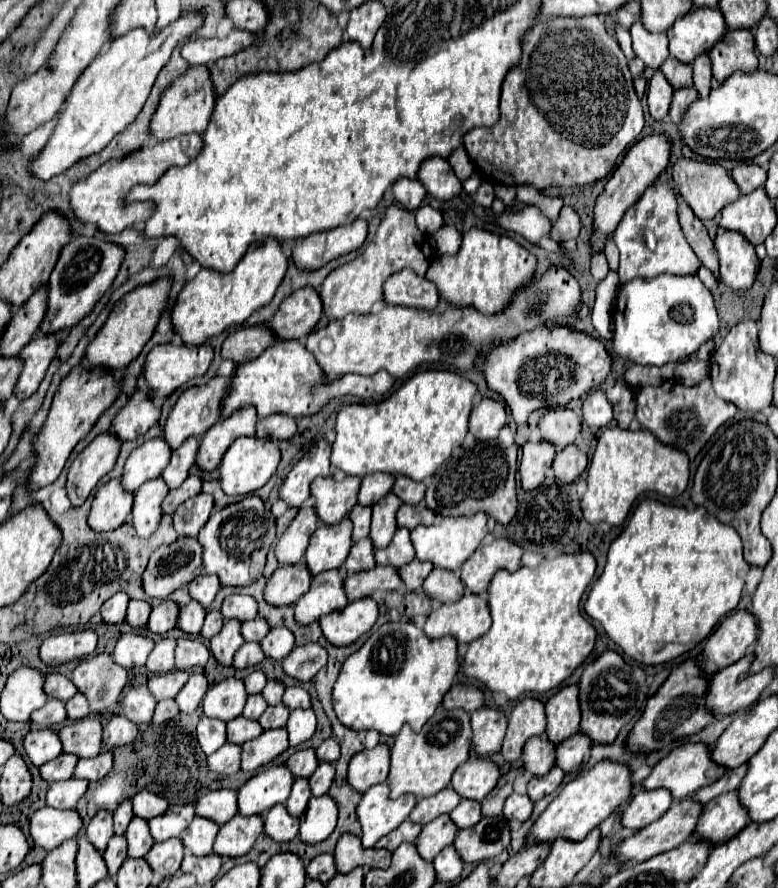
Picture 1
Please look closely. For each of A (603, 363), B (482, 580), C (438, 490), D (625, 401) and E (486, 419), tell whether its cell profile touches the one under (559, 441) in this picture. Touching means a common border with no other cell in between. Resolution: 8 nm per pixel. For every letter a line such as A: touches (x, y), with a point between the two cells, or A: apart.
A: touches (556, 407)
B: apart
C: apart
D: apart
E: apart

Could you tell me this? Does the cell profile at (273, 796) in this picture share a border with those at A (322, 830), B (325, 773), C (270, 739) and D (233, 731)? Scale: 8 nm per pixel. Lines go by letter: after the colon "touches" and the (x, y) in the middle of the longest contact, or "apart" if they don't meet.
A: apart
B: apart
C: touches (261, 767)
D: apart

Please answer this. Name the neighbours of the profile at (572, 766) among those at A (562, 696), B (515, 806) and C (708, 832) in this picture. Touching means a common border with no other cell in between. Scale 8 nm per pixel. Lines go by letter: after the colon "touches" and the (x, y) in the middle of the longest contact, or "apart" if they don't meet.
A: touches (566, 738)
B: apart
C: apart

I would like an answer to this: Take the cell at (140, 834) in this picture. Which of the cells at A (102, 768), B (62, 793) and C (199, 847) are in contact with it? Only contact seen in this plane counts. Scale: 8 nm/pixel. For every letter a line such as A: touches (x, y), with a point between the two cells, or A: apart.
A: apart
B: apart
C: apart

